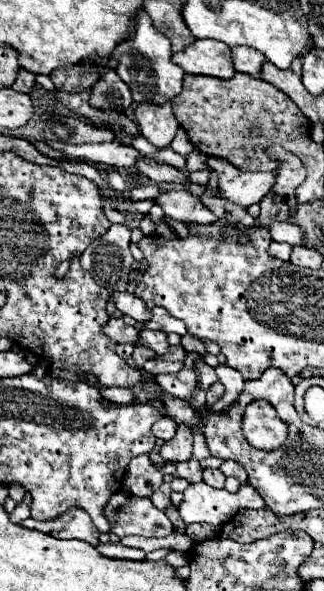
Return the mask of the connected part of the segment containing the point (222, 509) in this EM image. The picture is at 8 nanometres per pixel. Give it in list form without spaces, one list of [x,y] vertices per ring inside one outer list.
[[[207,483],[189,485],[183,491],[183,501],[179,505],[181,519],[189,523],[211,523],[215,527],[229,521],[239,509],[261,509],[265,501],[247,483],[239,487],[237,493],[227,493],[225,489],[213,489]]]

